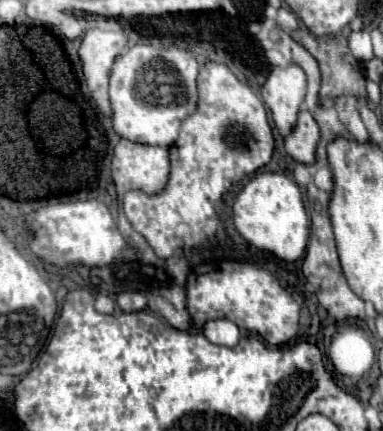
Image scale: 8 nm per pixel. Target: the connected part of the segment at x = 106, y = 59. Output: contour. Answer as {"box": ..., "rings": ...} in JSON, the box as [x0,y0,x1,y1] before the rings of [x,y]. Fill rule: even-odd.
{"box":[80,28,128,116],"rings":[[[90,28],[80,46],[80,60],[84,64],[84,76],[88,88],[96,100],[96,106],[110,116],[108,104],[108,74],[116,56],[128,44],[128,36],[122,30],[100,30]]]}

